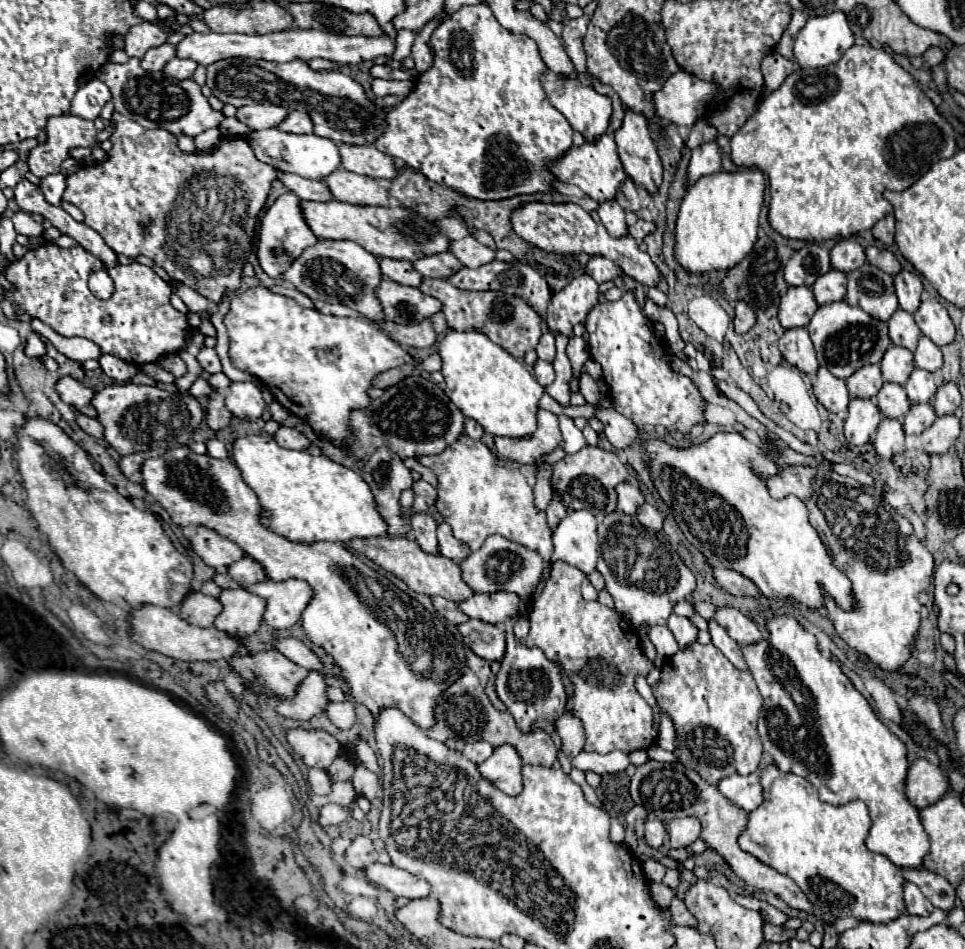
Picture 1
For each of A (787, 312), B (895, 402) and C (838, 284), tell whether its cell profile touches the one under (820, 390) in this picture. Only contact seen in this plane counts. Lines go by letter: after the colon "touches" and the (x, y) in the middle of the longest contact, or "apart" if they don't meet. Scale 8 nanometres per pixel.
A: apart
B: apart
C: apart

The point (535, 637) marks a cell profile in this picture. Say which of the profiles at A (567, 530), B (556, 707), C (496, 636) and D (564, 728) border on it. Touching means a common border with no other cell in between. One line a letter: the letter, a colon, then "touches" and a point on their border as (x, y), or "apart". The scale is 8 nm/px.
A: touches (571, 565)
B: touches (543, 653)
C: apart
D: touches (581, 725)

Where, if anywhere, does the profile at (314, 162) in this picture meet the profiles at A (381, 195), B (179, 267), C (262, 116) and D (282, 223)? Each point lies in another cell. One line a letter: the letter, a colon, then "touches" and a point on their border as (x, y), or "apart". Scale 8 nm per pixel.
A: touches (332, 171)
B: touches (260, 159)
C: touches (264, 129)
D: apart

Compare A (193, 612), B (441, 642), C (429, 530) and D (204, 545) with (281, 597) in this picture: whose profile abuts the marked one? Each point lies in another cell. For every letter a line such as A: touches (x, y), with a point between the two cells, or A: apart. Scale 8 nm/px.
A: apart
B: touches (303, 581)
C: apart
D: apart

